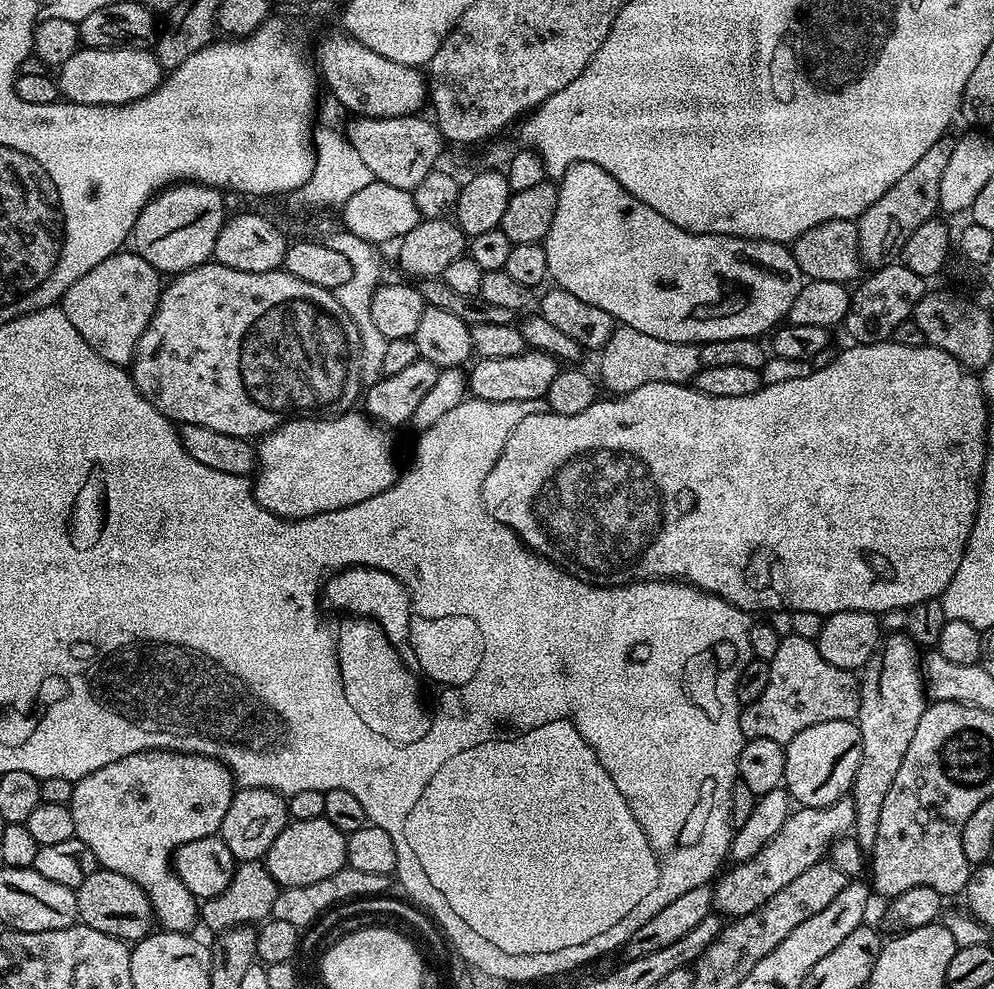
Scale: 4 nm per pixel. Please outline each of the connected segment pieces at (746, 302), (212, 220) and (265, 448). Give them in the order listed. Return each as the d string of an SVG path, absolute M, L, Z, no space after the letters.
M578 162L571 164L566 170L564 176L559 177L558 187L558 210L554 213L554 222L550 226L550 234L546 234L544 239L544 249L546 250L546 262L548 263L549 277L559 287L565 288L570 294L574 294L574 298L582 298L582 302L590 302L590 306L598 306L598 310L606 310L606 314L610 314L612 319L626 327L633 327L640 330L644 334L650 334L653 338L660 338L665 342L674 343L690 343L690 344L709 344L710 342L718 342L726 338L760 338L765 334L771 333L787 317L790 306L794 306L794 298L798 298L798 290L802 290L802 286L806 283L806 277L798 270L798 262L794 262L791 251L783 244L775 244L769 240L751 240L750 238L742 238L741 236L719 236L718 234L702 234L701 232L687 232L678 226L674 226L674 222L670 222L670 218L662 218L662 214L658 214L658 210L654 210L650 206L646 206L646 202L642 202L638 198L634 198L634 194L626 191L619 182L610 174L606 174L606 170L602 170L602 166L594 166L594 162Z
M177 182L157 192L138 214L132 227L131 247L161 274L185 272L209 263L226 219L224 196L219 188L195 182Z
M353 410L331 418L293 418L267 433L258 444L258 471L254 476L257 502L284 520L305 520L314 514L366 502L366 498L374 498L395 484L398 467L391 438L379 423L373 422L367 415L359 416L358 412Z

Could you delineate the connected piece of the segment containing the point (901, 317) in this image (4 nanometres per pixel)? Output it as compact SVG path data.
M903 262L886 264L868 275L865 275L859 281L858 287L860 289L855 289L852 292L850 310L847 318L844 320L843 327L845 329L848 328L849 334L853 336L851 339L857 344L882 344L891 341L894 330L898 326L902 326L902 322L915 313L918 302L926 295L926 287L924 288L926 280L925 277L914 274L914 270L907 268Z

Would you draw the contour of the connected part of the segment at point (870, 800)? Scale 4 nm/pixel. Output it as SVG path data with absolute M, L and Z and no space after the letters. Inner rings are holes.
M888 634L883 637L870 662L862 669L858 717L862 754L850 798L854 802L856 819L854 838L866 854L871 853L878 838L882 802L886 802L886 794L890 794L890 785L898 775L898 766L902 766L902 758L906 758L906 749L914 738L918 718L922 718L926 707L922 656L916 652L919 652L918 645L908 635Z

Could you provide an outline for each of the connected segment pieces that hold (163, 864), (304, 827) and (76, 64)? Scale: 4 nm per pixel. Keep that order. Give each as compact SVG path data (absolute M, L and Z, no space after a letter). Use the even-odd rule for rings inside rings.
M139 752L100 767L94 774L75 781L74 786L69 808L102 810L102 814L120 818L120 832L136 834L138 872L126 872L125 876L142 886L151 900L157 923L165 931L191 933L192 927L198 924L198 901L174 873L171 857L186 842L219 833L222 818L226 818L226 810L230 810L234 791L232 771L228 765L209 756L199 756L197 752Z
M323 816L310 822L292 820L274 838L266 857L266 865L274 882L281 888L290 886L310 886L313 882L322 882L322 878L330 878L330 874L338 874L338 870L346 867L346 836Z
M80 46L72 57L58 68L60 95L69 104L133 104L146 98L164 79L165 69L155 55L142 48L85 48Z

